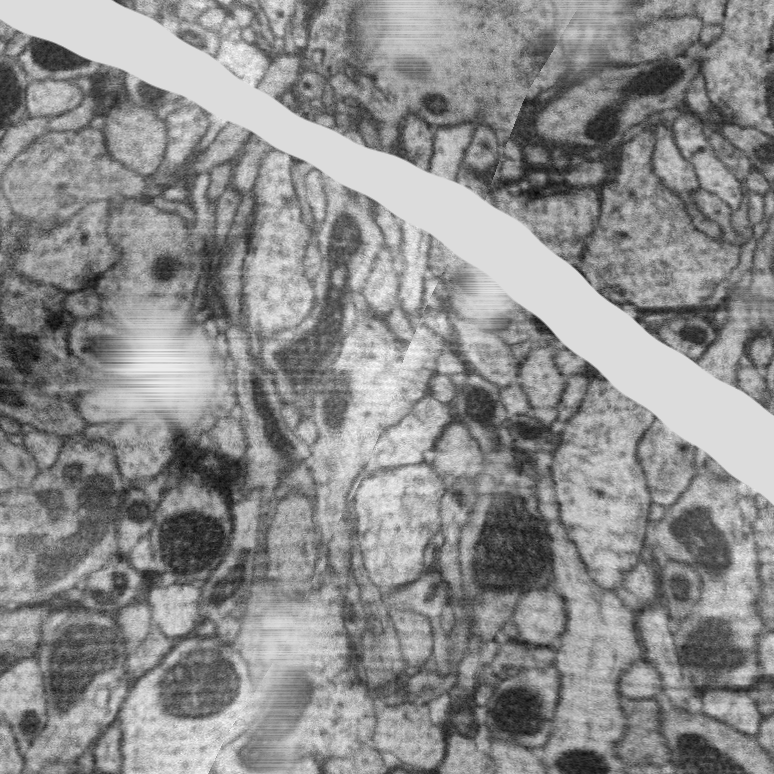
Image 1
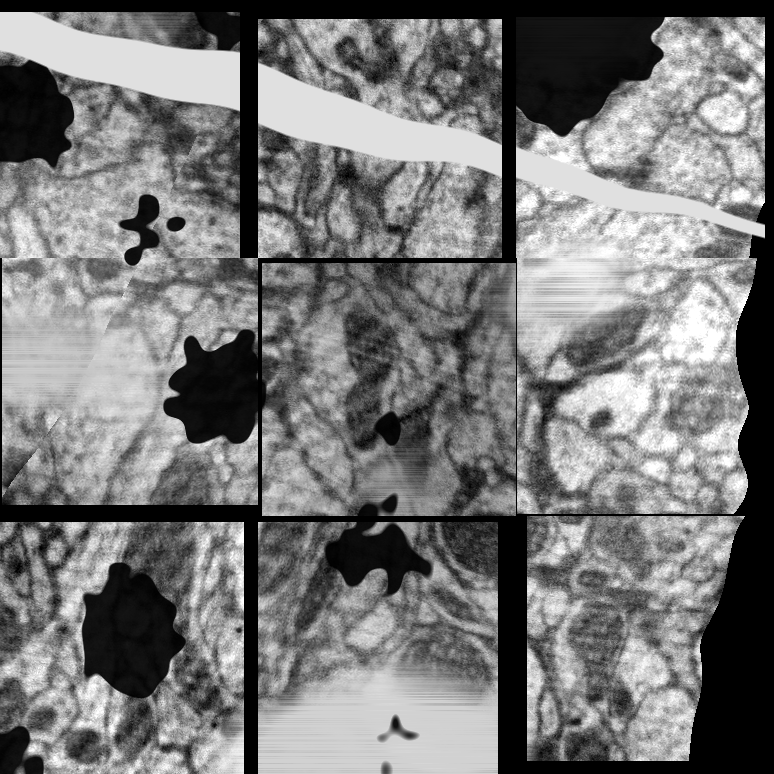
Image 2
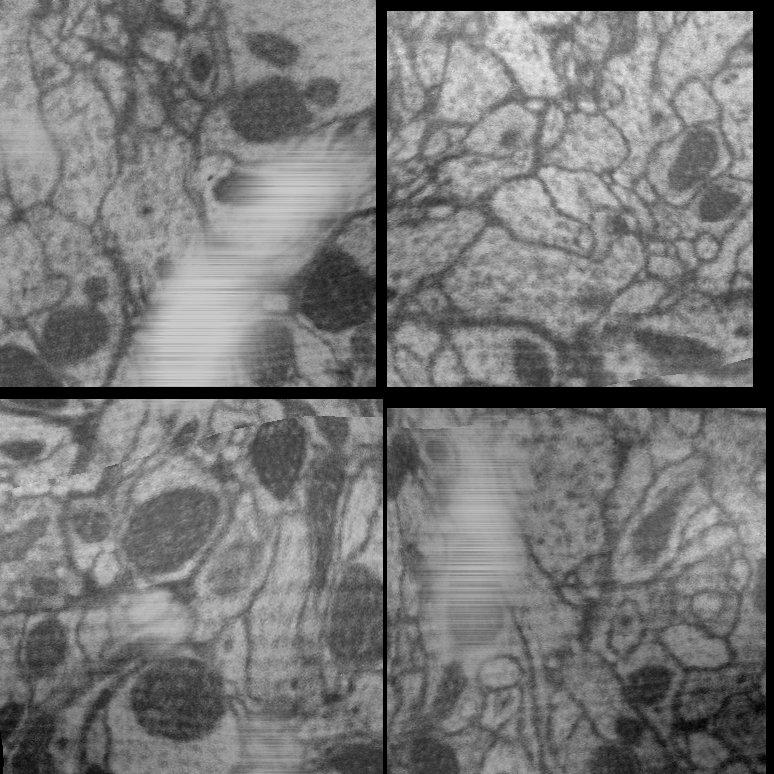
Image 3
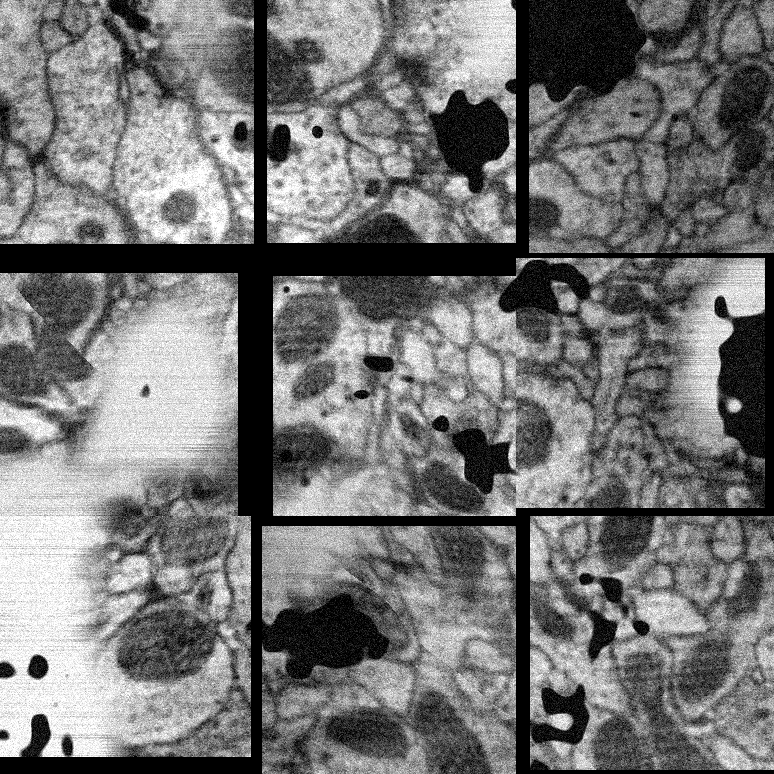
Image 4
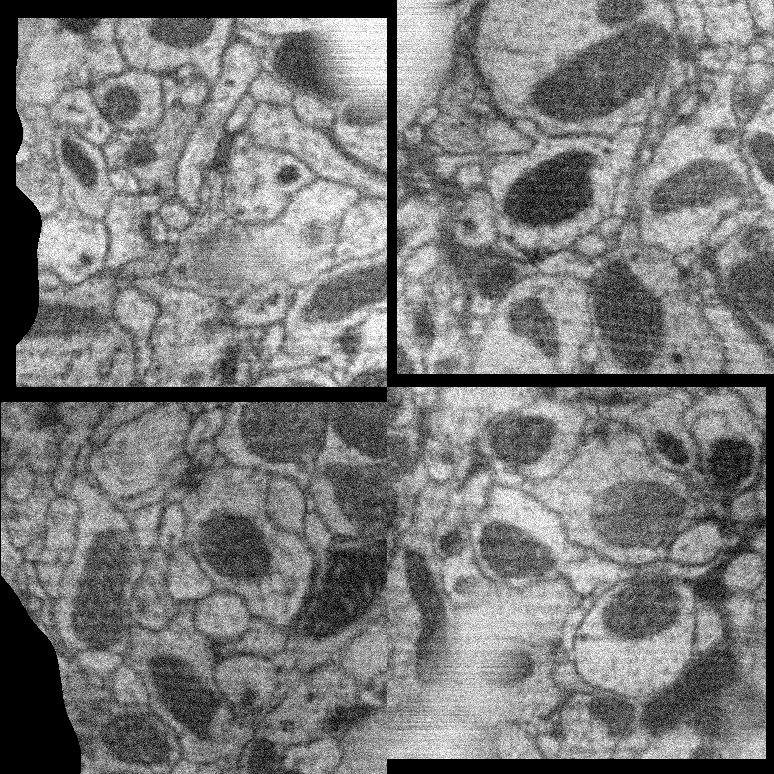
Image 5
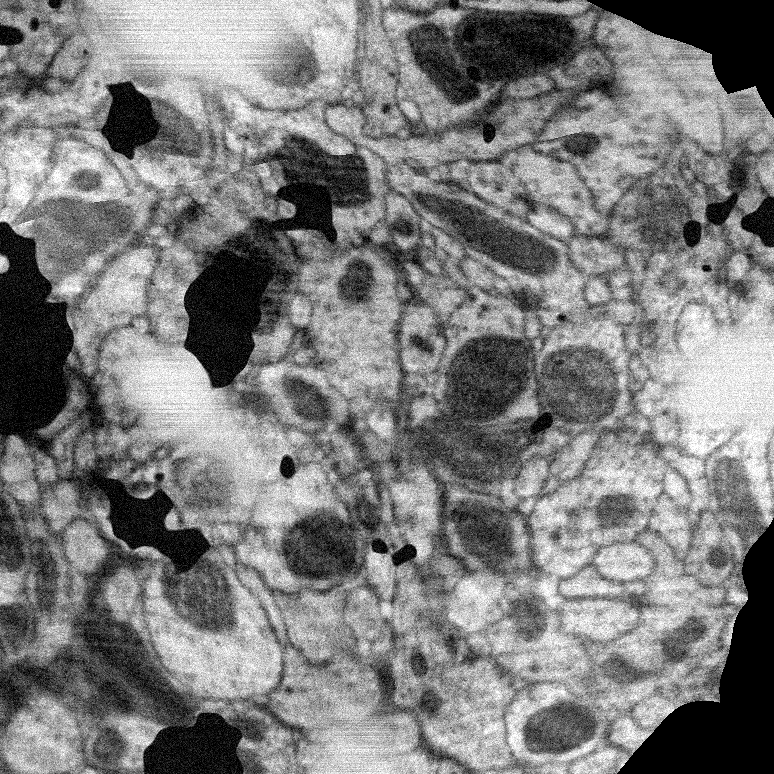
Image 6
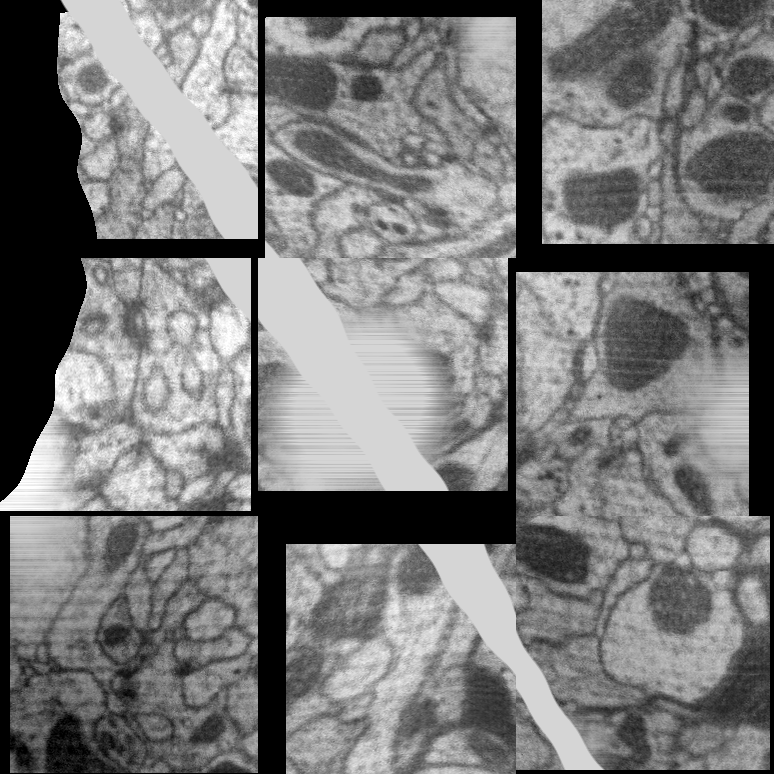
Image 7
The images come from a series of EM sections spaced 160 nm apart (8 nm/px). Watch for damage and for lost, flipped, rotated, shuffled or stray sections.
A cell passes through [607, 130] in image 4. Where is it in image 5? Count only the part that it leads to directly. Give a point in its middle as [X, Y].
[274, 126]

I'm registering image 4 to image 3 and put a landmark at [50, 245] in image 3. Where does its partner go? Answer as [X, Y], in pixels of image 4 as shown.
[54, 197]

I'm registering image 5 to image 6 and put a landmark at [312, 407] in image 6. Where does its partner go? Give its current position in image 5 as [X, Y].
[529, 437]

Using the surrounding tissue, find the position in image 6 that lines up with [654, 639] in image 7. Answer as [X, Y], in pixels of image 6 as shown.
[232, 632]

